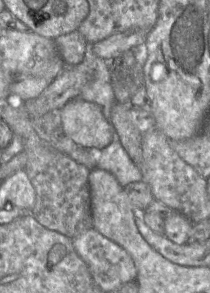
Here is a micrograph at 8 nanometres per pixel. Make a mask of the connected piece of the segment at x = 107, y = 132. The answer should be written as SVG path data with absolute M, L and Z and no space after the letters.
M78 97L54 112L59 113L64 135L79 146L101 150L115 138L110 120L92 102Z

